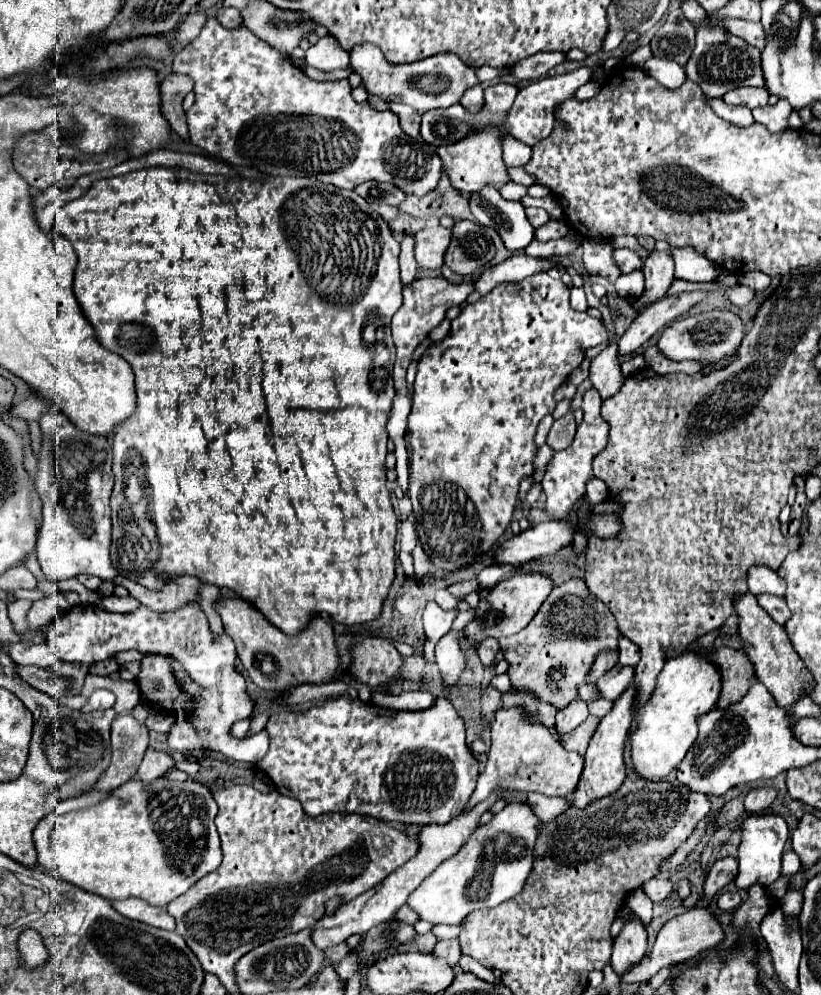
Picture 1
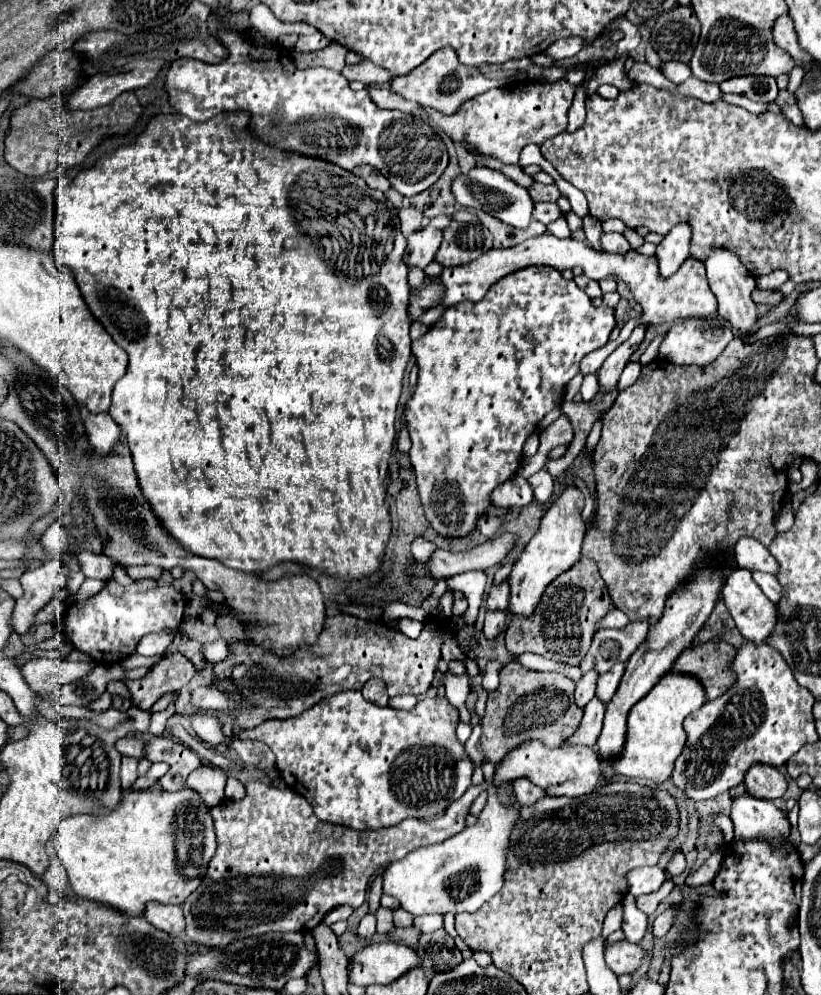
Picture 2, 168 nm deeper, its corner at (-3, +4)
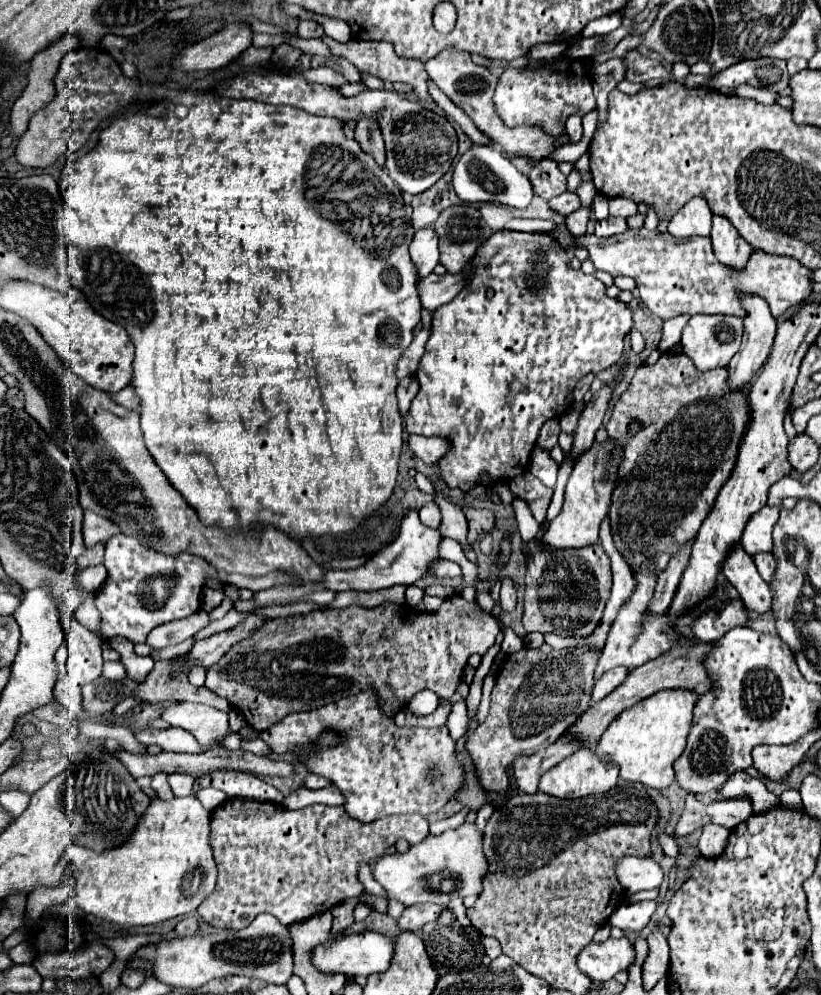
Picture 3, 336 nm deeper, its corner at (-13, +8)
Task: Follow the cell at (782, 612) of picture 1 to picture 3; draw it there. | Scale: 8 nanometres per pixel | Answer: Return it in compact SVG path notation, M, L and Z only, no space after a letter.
M758 553L758 555L754 555L754 563L756 563L758 573L762 575L762 579L766 583L772 583L774 573L776 573L776 561L774 561L772 553Z

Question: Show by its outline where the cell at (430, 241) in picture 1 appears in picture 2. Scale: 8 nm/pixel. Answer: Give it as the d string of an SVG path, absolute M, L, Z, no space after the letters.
M424 227L414 231L408 237L408 247L404 251L404 263L408 267L424 269L428 263L434 261L434 255L442 243L442 231L434 227Z

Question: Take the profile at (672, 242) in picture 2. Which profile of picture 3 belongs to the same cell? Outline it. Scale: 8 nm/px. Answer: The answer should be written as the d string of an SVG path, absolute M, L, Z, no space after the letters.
M690 199L674 219L668 223L668 231L676 239L688 239L688 237L708 237L710 225L712 225L712 213L708 211L704 199Z

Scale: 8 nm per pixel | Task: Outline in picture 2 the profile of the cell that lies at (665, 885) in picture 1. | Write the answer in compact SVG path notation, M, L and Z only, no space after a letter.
M636 867L628 871L626 879L628 879L628 893L638 897L656 891L664 883L666 875L660 867Z

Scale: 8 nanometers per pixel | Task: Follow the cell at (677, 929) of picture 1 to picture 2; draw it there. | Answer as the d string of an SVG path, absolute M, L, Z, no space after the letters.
M616 941L616 943L608 943L604 949L604 959L606 965L616 973L616 975L624 975L624 973L632 973L634 969L640 967L644 957L644 951L634 945L624 941Z

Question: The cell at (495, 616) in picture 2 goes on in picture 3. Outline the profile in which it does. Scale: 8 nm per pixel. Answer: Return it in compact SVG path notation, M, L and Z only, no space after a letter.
M510 579L502 581L502 589L500 589L500 605L506 613L512 613L516 609L516 589L514 583Z

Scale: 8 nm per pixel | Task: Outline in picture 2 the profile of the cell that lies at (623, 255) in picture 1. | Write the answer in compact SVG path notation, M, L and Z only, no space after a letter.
M602 233L600 245L602 245L604 251L610 251L610 253L626 253L626 251L630 251L630 245L628 245L628 241L624 239L622 233Z

